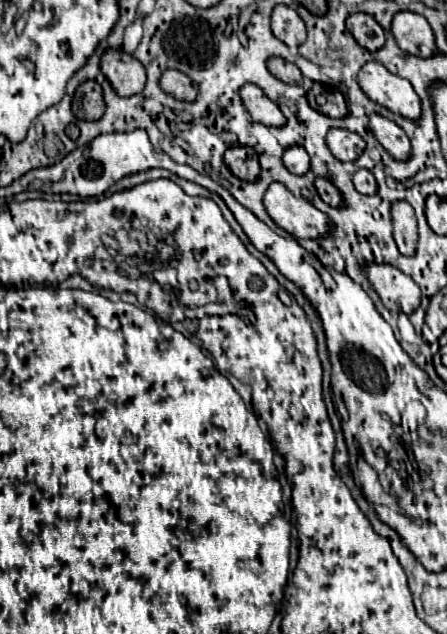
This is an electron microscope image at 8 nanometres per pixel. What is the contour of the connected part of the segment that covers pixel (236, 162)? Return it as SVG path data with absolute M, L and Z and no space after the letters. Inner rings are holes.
M236 145L224 153L224 163L242 181L256 181L260 173L258 153L252 147Z

